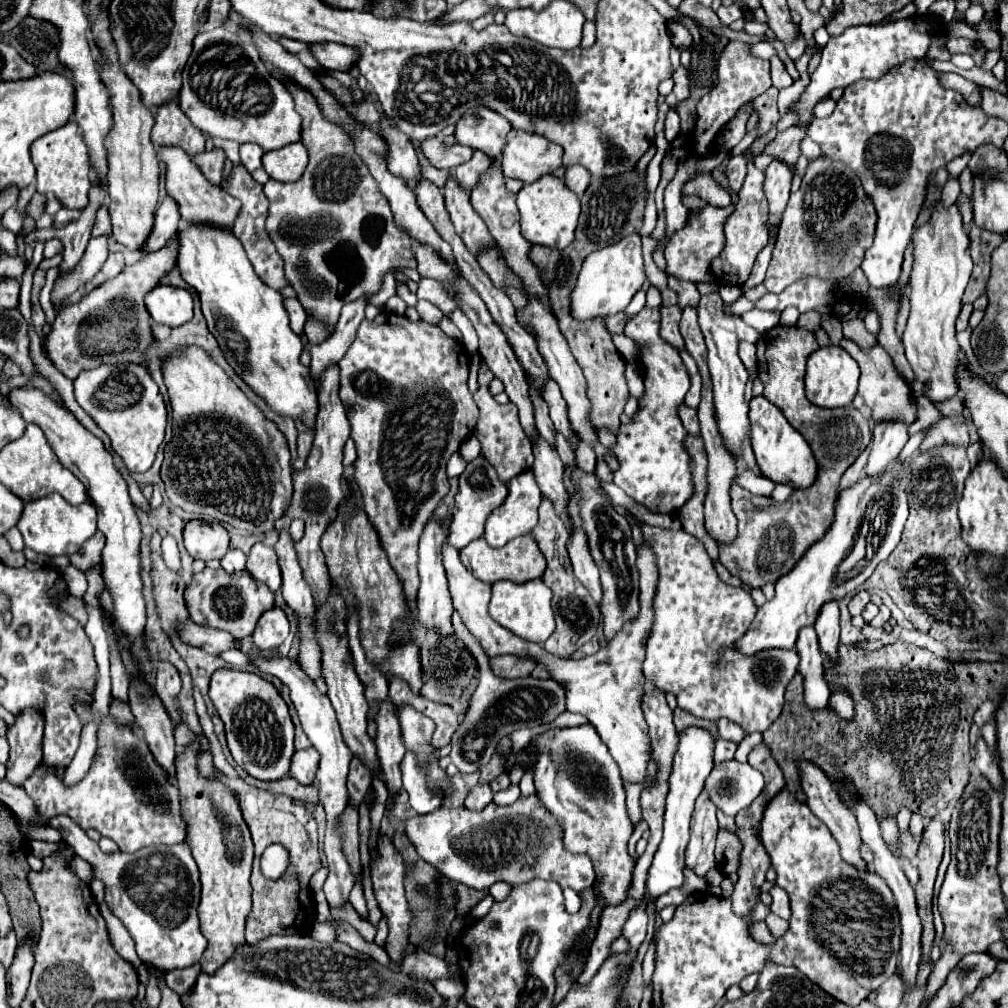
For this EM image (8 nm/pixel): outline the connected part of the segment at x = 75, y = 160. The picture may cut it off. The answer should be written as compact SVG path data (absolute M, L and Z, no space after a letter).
M76 121L66 123L64 127L42 135L32 143L32 161L36 167L36 181L40 193L54 195L64 207L68 209L84 209L88 205L90 193L90 163L88 163L88 149L82 141L82 133Z

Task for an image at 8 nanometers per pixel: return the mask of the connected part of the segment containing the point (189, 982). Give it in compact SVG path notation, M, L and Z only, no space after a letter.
M192 965L190 969L170 971L166 975L166 983L168 983L168 987L176 989L176 993L190 993L192 987L196 985L198 975L200 975L200 967L198 965Z

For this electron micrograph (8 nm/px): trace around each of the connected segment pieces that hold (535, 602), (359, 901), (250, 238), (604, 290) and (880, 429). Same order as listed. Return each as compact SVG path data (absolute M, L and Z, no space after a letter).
M532 579L526 583L512 581L496 581L492 585L492 601L490 615L508 631L516 633L526 641L534 641L542 645L554 631L554 615L552 615L552 591L542 579Z
M363 871L360 874L360 879L356 882L354 887L352 888L350 895L349 895L349 901L352 903L353 907L362 915L362 917L368 916L368 910L366 905L366 900L364 897L364 889L362 885L363 881Z
M238 163L238 165L232 167L230 175L222 181L220 187L222 187L222 191L226 191L228 195L238 197L238 199L242 201L240 215L238 215L238 219L236 219L236 223L234 223L234 235L236 235L236 237L240 239L240 243L244 245L246 255L248 255L250 263L252 263L254 269L256 269L256 275L258 275L268 287L272 287L272 289L276 289L276 291L282 289L284 285L288 285L288 281L286 281L284 269L282 269L284 263L282 263L280 255L276 253L276 247L274 247L274 243L270 241L270 237L268 237L268 233L266 233L266 229L264 229L264 221L266 221L266 213L268 213L268 199L266 199L264 193L262 193L262 185L252 179L252 175L246 171L246 167L244 167L242 163Z
M632 233L614 245L590 253L584 259L584 265L578 275L578 283L572 291L572 315L584 321L584 319L606 317L624 311L632 301L634 293L640 291L644 281L646 281L646 273L642 261L642 243L640 243L640 235Z
M876 423L864 475L880 475L892 461L896 461L906 441L908 427L904 427L904 423Z

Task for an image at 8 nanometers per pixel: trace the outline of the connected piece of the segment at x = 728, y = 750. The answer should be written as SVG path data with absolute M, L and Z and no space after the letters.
M716 739L716 751L714 751L714 763L726 761L726 759L734 759L736 753L736 743L732 741L724 741L724 739Z

